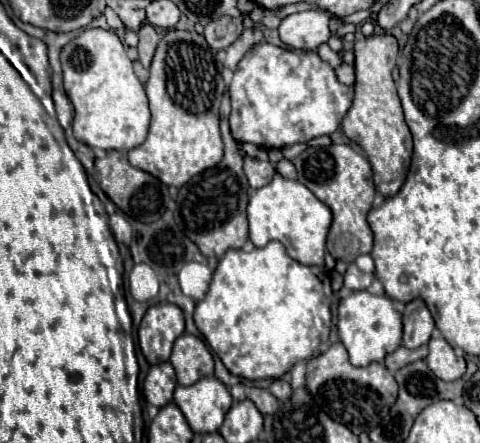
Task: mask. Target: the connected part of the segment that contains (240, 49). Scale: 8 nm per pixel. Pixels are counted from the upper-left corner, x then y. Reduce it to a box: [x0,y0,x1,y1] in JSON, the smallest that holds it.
[225,28,263,70]

